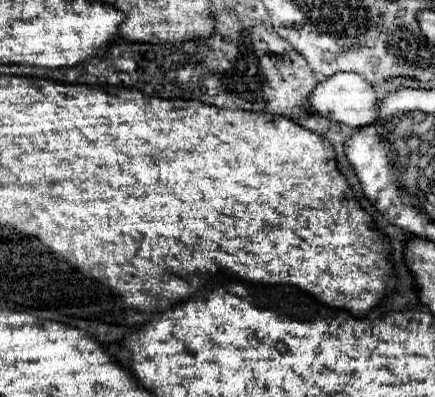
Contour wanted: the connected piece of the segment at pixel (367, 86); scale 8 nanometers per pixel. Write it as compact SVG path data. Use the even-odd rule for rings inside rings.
M337 73L317 85L311 93L311 107L319 111L323 117L331 121L339 121L351 127L365 127L373 125L377 121L377 101L381 101L381 93L375 89L373 83L369 83L363 75L357 73Z

